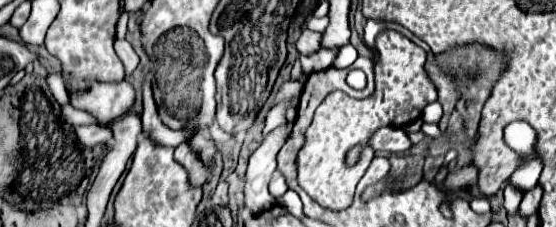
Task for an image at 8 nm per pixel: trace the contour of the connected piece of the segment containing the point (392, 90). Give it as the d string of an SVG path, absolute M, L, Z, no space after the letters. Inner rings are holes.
M386 29L376 37L376 53L378 61L374 67L374 93L360 101L348 97L346 93L330 93L316 109L314 121L304 133L304 145L298 151L298 185L324 209L342 211L350 207L354 189L370 165L374 151L366 147L358 165L346 167L344 155L350 147L364 143L376 129L384 125L410 125L414 119L420 119L422 109L438 97L430 77L424 77L424 53L416 43L396 31Z

